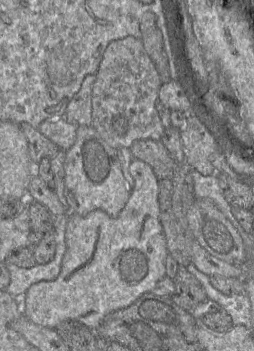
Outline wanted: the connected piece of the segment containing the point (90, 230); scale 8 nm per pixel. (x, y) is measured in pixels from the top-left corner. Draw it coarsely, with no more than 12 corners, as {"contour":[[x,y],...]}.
{"contour":[[131,161],[117,217],[69,214],[58,277],[22,314],[96,330],[166,276],[158,179]]}

